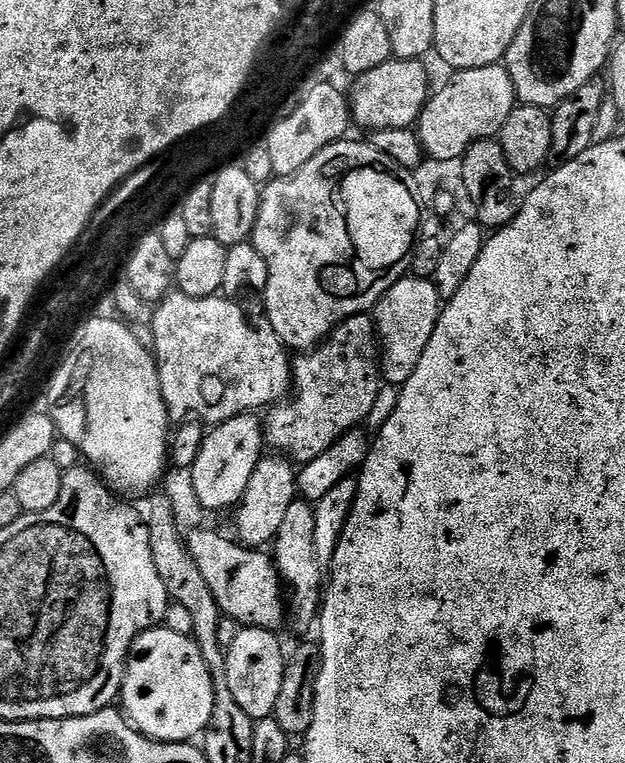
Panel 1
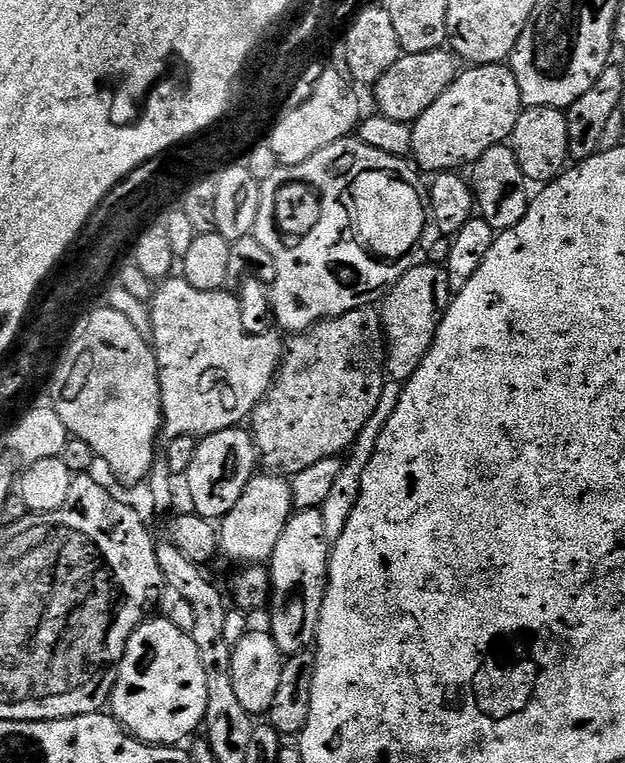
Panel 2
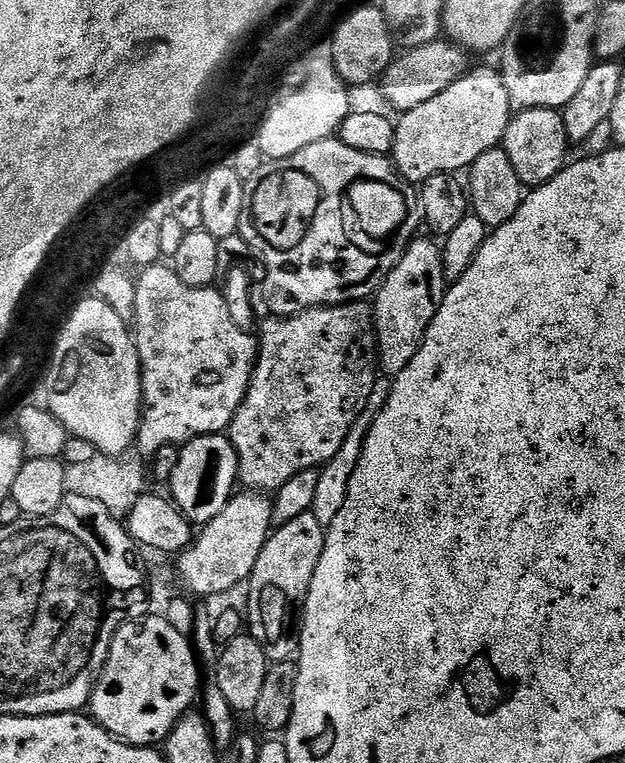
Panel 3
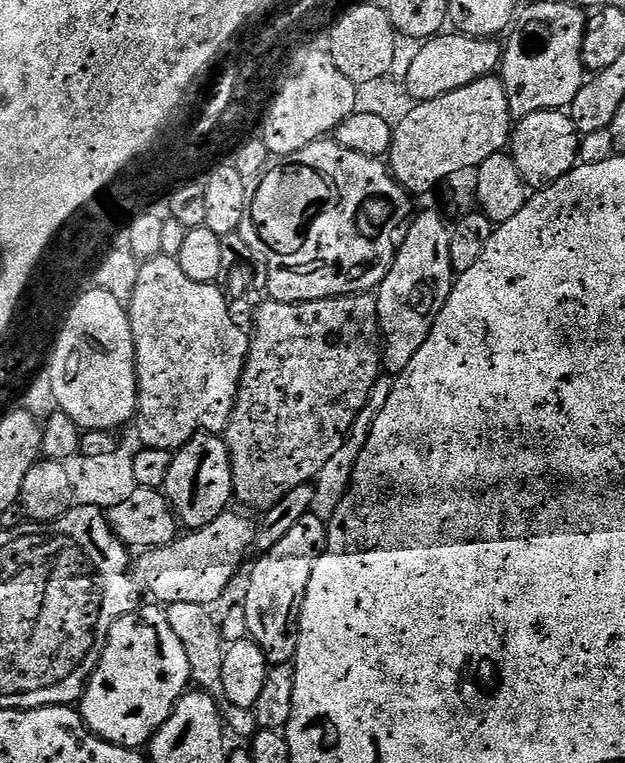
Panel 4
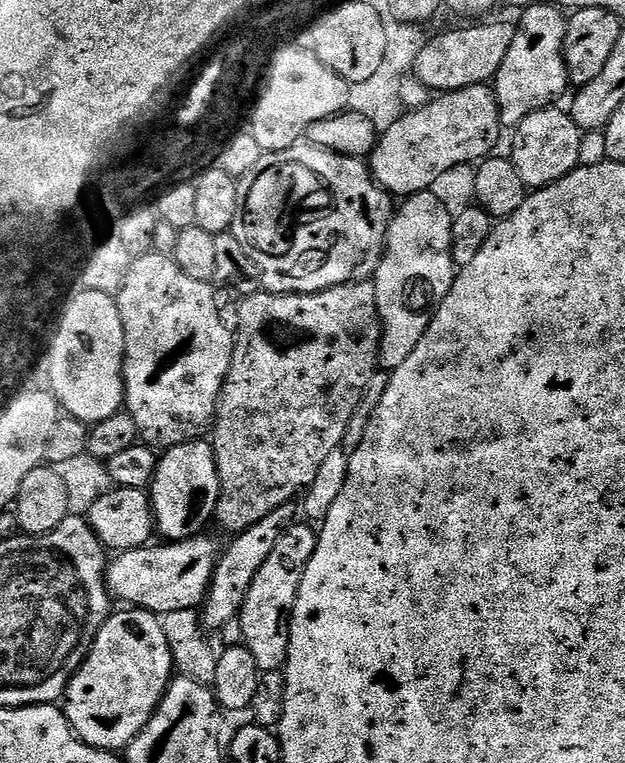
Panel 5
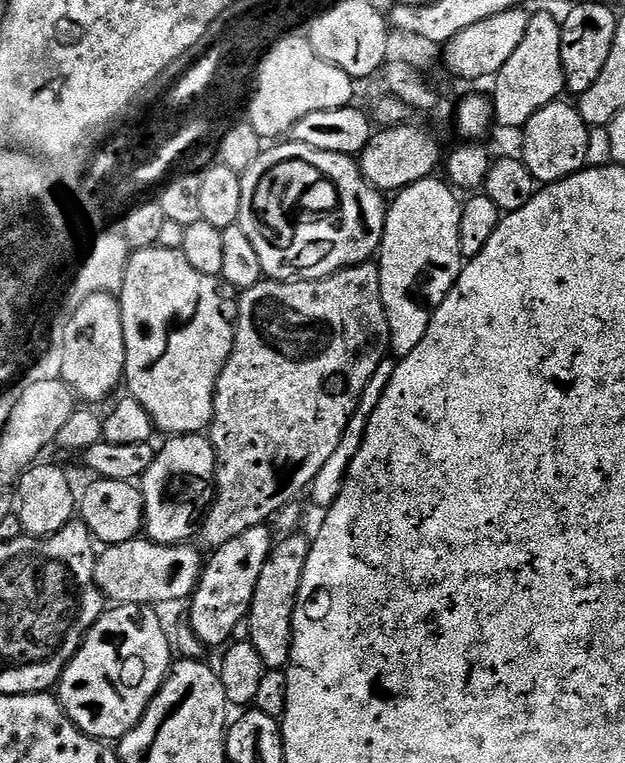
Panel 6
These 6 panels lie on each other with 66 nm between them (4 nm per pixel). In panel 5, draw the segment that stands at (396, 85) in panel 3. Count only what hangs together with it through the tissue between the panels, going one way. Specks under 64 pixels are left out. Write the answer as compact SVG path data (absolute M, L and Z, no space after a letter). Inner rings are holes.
M472 22L469 28L452 28L441 36L433 35L422 54L418 55L414 69L417 76L428 88L433 88L433 93L457 92L463 88L469 88L475 84L488 84L495 81L498 70L506 58L506 50L510 50L510 42L514 42L515 27L508 24L480 24L484 22Z

